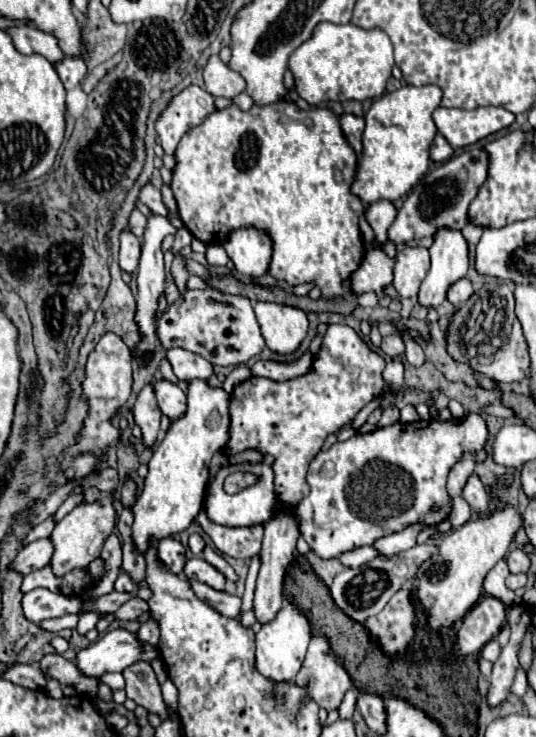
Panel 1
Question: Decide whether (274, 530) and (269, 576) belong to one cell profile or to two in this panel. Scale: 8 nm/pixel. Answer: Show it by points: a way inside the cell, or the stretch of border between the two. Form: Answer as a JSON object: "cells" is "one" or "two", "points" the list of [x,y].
{"cells":"one","points":[[270,576]]}

